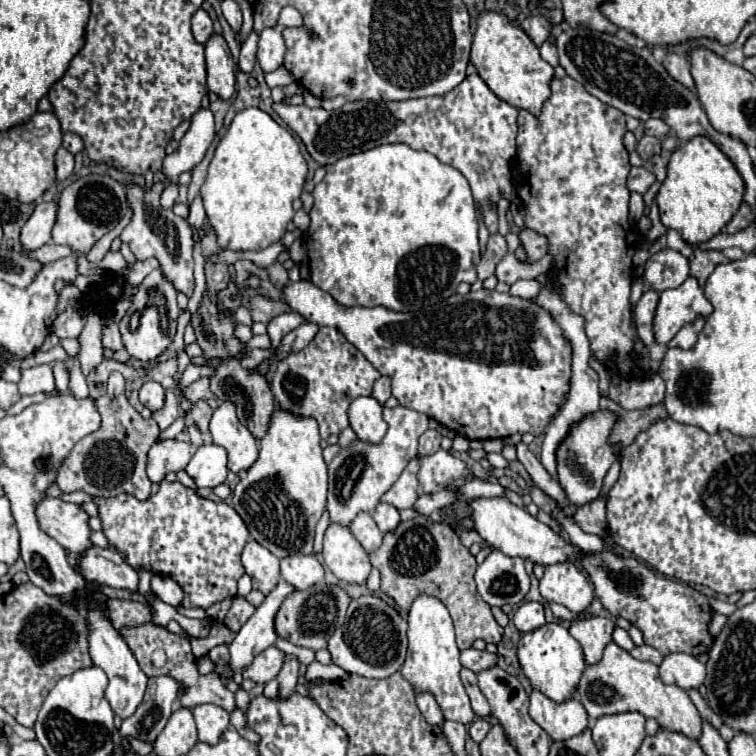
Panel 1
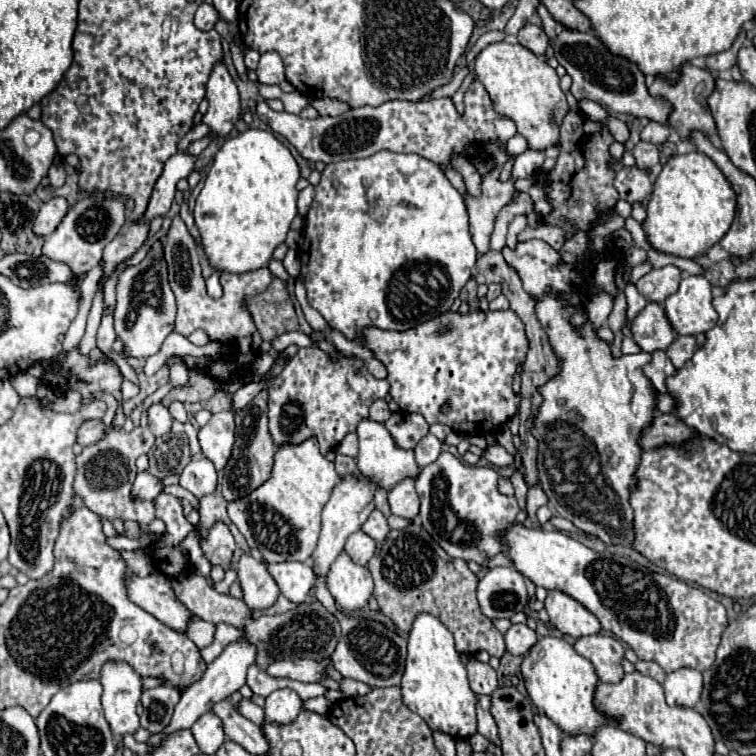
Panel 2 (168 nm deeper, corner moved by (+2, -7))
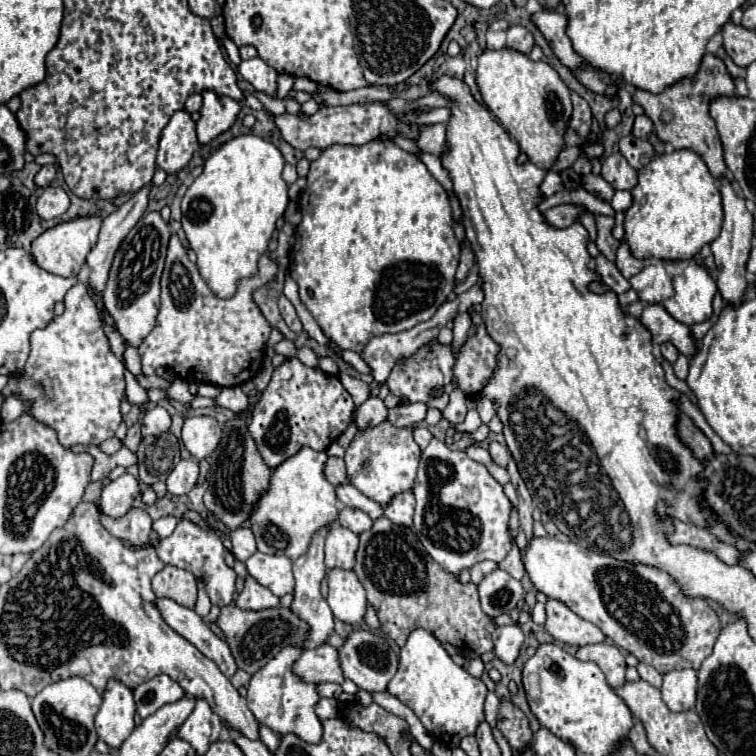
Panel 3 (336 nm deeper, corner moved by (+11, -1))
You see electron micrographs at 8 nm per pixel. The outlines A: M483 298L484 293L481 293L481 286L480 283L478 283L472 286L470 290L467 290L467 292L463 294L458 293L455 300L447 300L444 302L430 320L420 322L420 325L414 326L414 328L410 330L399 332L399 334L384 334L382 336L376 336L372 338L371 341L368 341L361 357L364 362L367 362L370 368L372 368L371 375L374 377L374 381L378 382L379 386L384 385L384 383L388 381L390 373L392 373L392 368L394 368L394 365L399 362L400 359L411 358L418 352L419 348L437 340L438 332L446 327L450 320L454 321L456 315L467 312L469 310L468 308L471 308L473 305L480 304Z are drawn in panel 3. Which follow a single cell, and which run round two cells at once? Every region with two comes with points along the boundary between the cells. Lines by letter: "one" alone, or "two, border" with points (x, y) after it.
A: one

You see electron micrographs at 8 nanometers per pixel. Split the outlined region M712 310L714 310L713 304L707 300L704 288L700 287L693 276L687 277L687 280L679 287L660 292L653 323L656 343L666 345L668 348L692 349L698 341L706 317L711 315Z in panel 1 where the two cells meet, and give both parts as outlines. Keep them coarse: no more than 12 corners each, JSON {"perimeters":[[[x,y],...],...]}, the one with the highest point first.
{"perimeters":[[[693,276],[660,292],[656,343],[682,327],[706,319],[713,304]],[[706,319],[685,325],[666,346],[692,349]]]}

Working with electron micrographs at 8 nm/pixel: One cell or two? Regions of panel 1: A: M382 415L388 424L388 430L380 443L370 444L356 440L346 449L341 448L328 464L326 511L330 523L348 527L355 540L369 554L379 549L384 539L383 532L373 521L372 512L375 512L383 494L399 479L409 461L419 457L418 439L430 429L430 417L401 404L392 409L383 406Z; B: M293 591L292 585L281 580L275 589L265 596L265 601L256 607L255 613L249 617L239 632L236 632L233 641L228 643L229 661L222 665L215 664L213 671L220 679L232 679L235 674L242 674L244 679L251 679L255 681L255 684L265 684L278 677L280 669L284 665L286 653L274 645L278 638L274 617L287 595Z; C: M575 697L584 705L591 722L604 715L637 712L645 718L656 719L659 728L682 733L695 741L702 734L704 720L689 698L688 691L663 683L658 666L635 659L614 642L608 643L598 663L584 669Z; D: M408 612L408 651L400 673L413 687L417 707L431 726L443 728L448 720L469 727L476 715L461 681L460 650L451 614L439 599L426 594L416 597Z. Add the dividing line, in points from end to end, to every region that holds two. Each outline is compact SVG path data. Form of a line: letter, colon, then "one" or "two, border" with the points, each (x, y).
A: two, border (371, 512), (361, 511), (349, 523), (349, 526)
B: two, border (273, 645), (262, 650), (242, 671), (242, 674)
C: one
D: two, border (416, 694), (418, 692), (428, 692), (446, 719)

